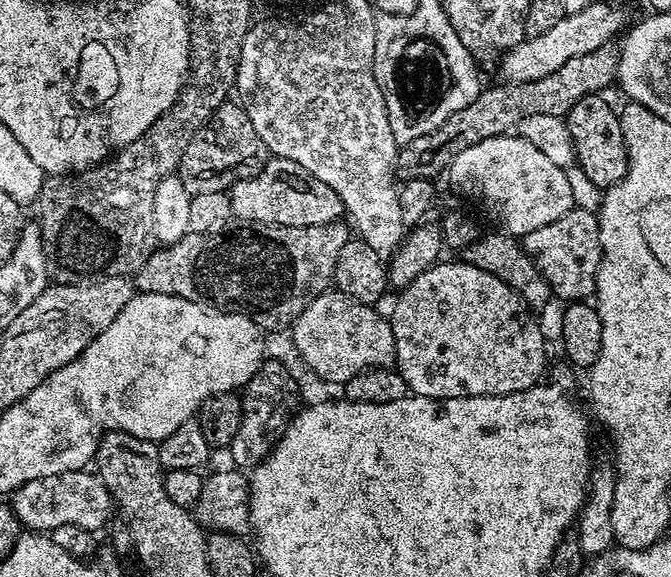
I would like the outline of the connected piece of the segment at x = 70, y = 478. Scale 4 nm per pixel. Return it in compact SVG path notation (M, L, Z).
M88 470L67 472L54 477L38 478L37 481L26 481L10 496L10 507L13 516L25 529L36 534L52 534L57 530L68 530L73 524L76 530L100 528L108 520L108 510L114 501L108 487L99 475L88 473Z

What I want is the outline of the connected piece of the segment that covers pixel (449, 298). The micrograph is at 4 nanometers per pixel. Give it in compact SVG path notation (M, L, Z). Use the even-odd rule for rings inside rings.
M442 263L425 267L424 272L409 280L390 315L396 347L394 367L408 383L409 393L421 396L423 392L428 392L426 398L431 400L462 398L460 392L496 396L496 388L504 384L504 376L508 376L508 384L512 384L512 376L524 376L524 364L528 364L528 368L532 368L532 376L540 380L545 372L544 336L540 333L539 324L522 308L512 308L512 312L508 312L508 308L496 308L496 304L522 304L521 297L511 285L474 265ZM520 324L524 324L528 332L516 332ZM492 332L516 332L516 344L496 344L496 340L492 340ZM500 364L504 364L504 368L512 368L512 372L500 372Z

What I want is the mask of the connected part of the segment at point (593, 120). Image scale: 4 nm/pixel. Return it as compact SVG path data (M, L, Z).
M600 94L578 98L566 113L566 123L575 152L575 163L590 181L596 183L600 189L606 190L627 171L627 161L623 140L620 137L620 118L617 109L612 109L603 98Z

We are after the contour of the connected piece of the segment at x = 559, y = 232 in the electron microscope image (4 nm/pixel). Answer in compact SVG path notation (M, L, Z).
M570 208L557 219L549 219L544 226L521 237L521 250L533 260L551 293L563 302L586 300L595 293L596 268L600 264L597 217L584 210Z

